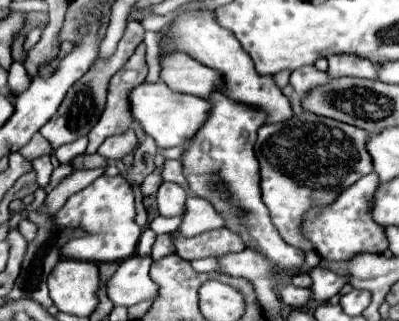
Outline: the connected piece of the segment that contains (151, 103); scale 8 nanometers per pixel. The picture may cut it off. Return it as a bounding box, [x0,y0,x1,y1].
[128,80,210,148]

